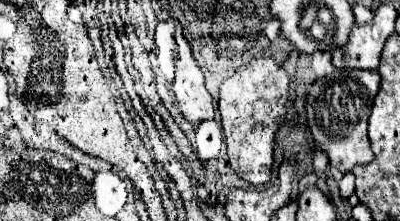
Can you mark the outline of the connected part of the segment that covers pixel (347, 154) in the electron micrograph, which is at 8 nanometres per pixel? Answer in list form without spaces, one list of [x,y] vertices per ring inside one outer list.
[[[335,70],[333,74],[317,80],[305,98],[307,128],[317,144],[329,158],[329,164],[339,172],[351,172],[357,164],[369,164],[373,152],[367,138],[367,118],[371,102],[379,92],[377,70]]]

